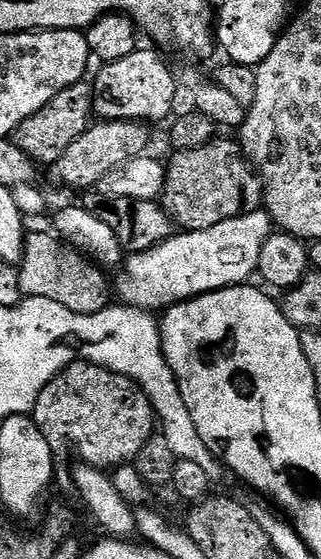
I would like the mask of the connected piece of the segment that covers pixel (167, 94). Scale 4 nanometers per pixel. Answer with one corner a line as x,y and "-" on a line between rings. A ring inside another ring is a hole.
140,48
133,56
125,56
125,60
108,62
102,67
96,78
93,78
95,96
94,113
100,119
113,122
140,121
144,124
155,124
171,110
175,102
175,86
177,90
177,74
163,63
160,51

